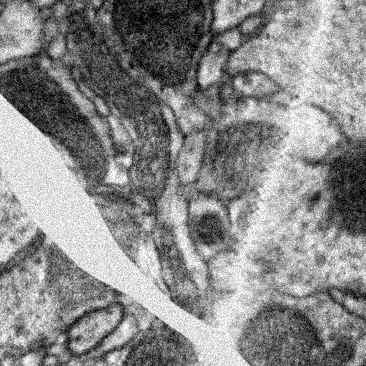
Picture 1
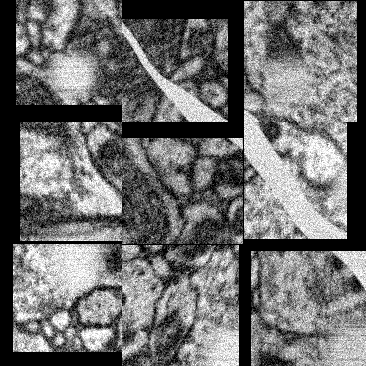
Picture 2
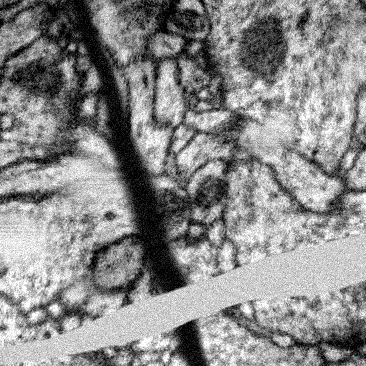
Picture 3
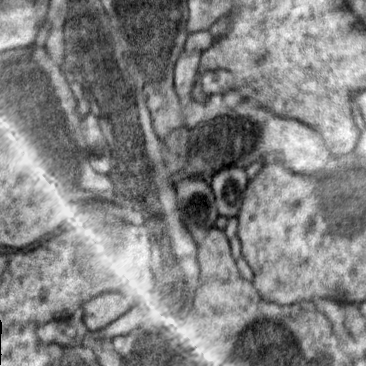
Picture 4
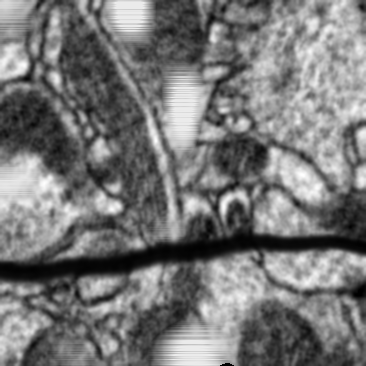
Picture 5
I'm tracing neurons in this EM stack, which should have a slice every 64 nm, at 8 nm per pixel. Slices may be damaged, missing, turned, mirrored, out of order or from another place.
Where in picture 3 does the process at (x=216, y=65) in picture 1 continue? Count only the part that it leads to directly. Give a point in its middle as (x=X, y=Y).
(x=169, y=98)

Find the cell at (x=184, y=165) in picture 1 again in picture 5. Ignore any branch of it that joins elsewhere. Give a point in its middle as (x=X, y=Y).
(x=190, y=173)

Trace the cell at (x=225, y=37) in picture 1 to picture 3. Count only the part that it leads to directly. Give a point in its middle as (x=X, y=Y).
(x=167, y=44)

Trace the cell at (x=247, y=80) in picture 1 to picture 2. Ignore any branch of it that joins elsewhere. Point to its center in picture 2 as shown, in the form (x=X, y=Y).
(x=214, y=93)

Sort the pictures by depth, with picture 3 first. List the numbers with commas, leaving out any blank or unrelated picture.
3, 2, 5, 4, 1

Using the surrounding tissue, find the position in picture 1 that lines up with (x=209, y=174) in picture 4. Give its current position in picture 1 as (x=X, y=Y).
(x=228, y=194)

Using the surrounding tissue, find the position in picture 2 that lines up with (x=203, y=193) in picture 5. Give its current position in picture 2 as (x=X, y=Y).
(x=211, y=203)

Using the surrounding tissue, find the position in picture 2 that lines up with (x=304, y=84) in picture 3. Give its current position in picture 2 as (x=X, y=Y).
(x=333, y=90)

